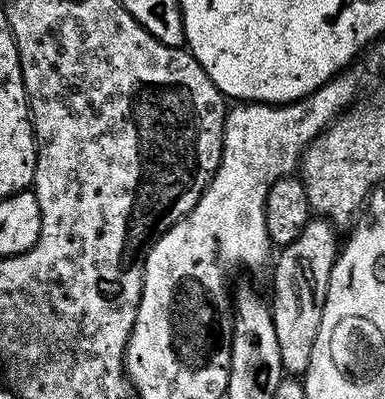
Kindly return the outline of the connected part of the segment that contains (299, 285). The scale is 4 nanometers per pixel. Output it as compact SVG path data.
M311 218L304 230L293 242L281 245L282 252L273 261L274 264L274 300L272 311L276 326L276 342L280 346L280 362L283 373L295 378L301 377L308 370L308 362L312 362L312 346L316 346L316 330L320 330L320 318L324 314L326 295L328 294L328 278L332 274L334 260L340 251L340 236L330 221L321 218Z

